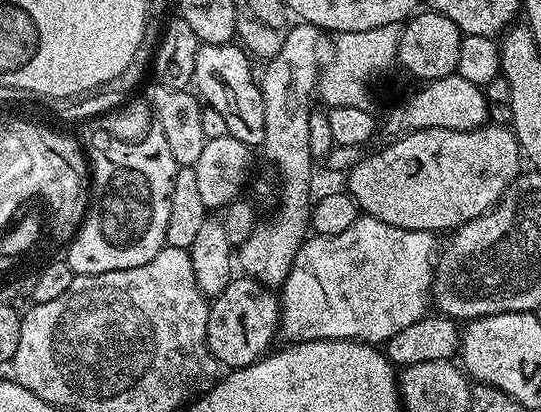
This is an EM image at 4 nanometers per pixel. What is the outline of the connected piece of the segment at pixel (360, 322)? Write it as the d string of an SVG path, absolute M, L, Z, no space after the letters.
M366 215L359 216L353 227L349 227L349 231L341 231L341 235L308 236L293 259L293 268L283 281L278 298L278 332L284 337L284 342L385 343L397 335L397 331L405 331L405 327L428 316L429 298L433 293L433 262L437 257L435 239L435 233L393 227L389 223L381 223L381 219Z

